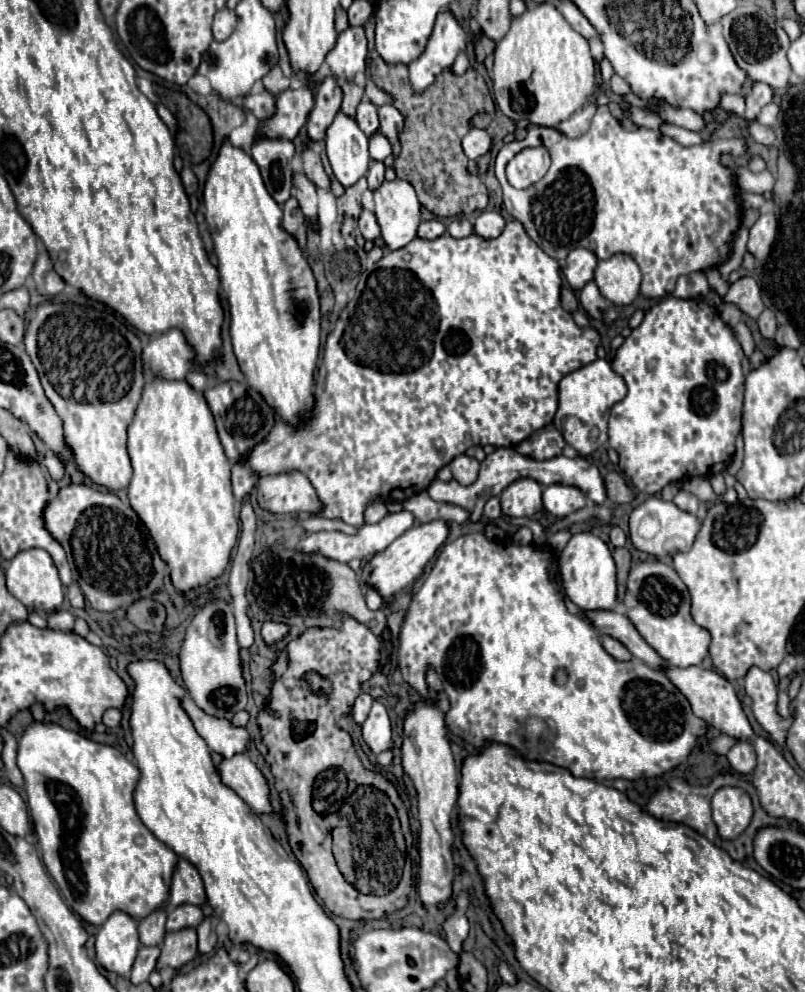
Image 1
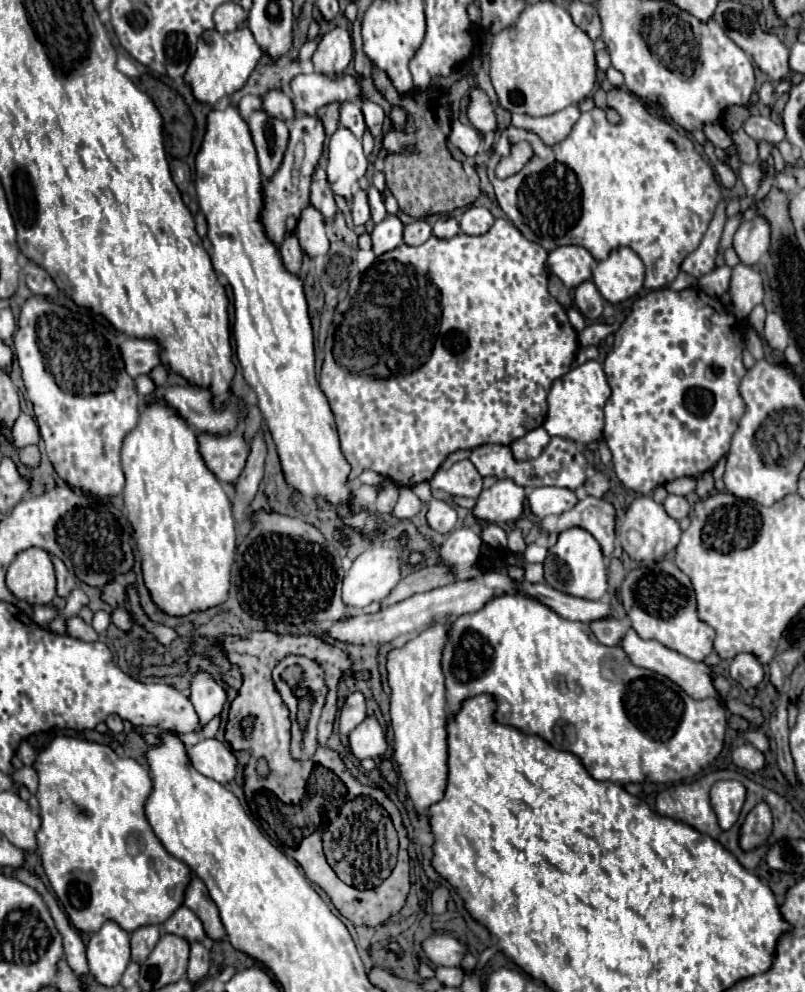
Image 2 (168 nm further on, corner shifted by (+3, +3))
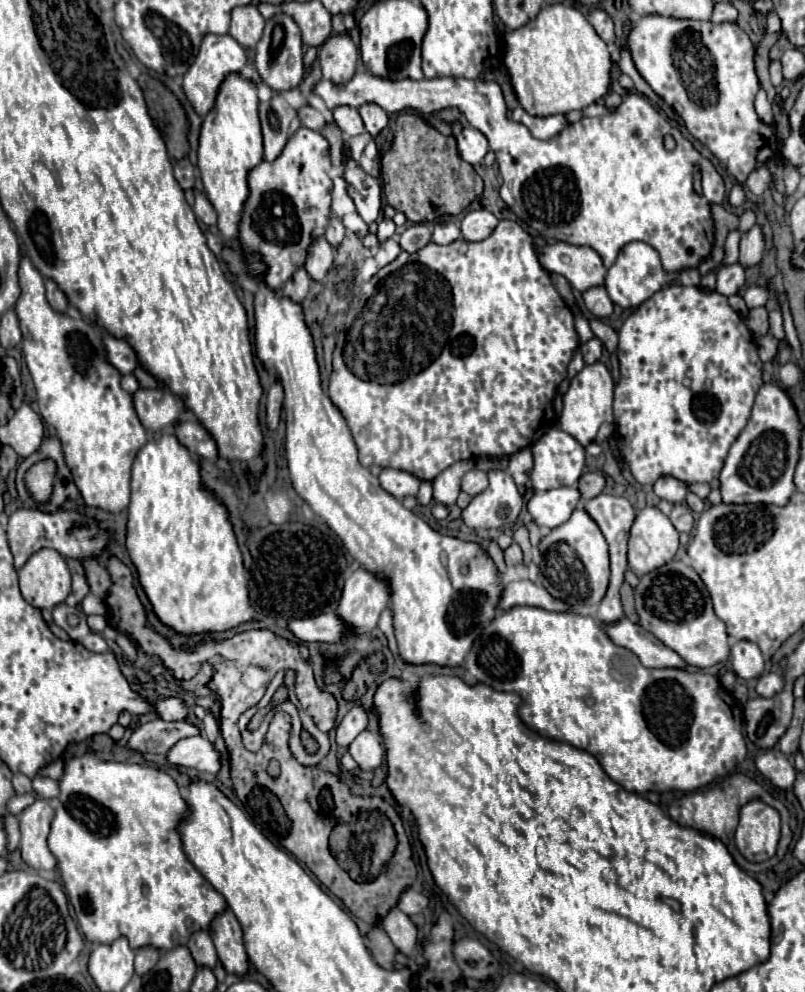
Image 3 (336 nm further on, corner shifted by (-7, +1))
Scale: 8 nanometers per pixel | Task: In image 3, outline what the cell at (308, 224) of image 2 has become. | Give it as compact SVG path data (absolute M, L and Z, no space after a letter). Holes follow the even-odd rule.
M318 237L318 241L312 241L312 245L308 249L306 265L304 265L308 275L316 281L322 281L326 271L332 267L334 255L336 255L336 249L324 237Z

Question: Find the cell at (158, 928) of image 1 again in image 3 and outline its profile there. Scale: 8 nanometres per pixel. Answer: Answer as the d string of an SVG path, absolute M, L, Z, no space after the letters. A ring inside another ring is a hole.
M146 945L146 947L136 949L136 961L134 961L136 973L138 973L138 975L146 975L146 973L156 965L158 957L160 957L160 951L158 951L156 947Z

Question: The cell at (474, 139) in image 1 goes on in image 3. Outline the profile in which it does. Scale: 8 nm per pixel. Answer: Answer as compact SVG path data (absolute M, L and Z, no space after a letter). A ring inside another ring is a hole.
M466 127L462 129L462 133L456 137L458 141L458 153L464 161L476 165L484 159L484 155L488 153L488 139L474 127Z

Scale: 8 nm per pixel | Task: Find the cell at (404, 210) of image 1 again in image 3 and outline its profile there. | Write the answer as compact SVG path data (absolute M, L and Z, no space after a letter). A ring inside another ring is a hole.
M392 237L390 241L382 241L382 243L378 245L378 249L374 251L374 257L376 257L378 265L384 267L384 265L392 263L392 261L400 255L400 251L402 251L402 247L400 247L398 241Z

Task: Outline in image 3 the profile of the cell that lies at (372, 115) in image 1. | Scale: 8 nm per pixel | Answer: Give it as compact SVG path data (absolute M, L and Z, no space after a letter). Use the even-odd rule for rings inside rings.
M336 107L334 109L334 121L336 121L336 125L342 129L342 133L346 137L360 135L360 133L366 131L366 127L362 125L360 113L354 107Z

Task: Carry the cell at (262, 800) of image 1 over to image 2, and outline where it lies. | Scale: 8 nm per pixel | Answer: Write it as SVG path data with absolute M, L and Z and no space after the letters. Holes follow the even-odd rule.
M202 739L194 747L188 747L190 763L202 775L218 781L228 783L236 773L236 757L228 749L228 745L220 743L218 739Z

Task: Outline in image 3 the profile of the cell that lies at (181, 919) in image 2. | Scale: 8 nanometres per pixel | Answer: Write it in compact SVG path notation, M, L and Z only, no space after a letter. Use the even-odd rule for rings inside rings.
M200 929L200 931L192 933L186 945L198 965L208 965L208 967L216 965L218 957L216 957L216 949L214 949L214 943L212 943L208 931Z

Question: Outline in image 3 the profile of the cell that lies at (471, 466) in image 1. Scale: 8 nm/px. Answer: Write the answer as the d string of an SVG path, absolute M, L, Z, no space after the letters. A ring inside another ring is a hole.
M470 469L464 477L462 477L462 491L468 493L470 497L476 497L478 493L482 493L488 485L488 475L480 469Z

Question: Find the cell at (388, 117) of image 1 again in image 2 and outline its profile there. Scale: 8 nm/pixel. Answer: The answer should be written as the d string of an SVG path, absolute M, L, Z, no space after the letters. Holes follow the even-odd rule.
M364 101L360 109L362 109L362 115L364 115L364 123L370 129L372 137L378 137L382 133L382 125L384 125L386 113L382 111L382 107L378 107L372 101Z

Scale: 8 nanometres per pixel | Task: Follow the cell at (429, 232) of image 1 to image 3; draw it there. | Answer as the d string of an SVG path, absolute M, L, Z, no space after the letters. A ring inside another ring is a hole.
M418 223L418 225L408 227L404 231L404 235L400 237L400 245L408 253L416 253L418 249L426 247L430 241L432 241L432 233L430 233L430 227L424 225L424 223Z

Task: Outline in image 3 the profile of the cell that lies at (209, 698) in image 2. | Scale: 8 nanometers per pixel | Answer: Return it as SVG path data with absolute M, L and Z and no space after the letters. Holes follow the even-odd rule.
M208 711L202 723L204 723L204 731L206 731L206 737L208 737L210 741L216 741L216 735L218 735L218 721L216 721L214 713L212 713L212 711Z

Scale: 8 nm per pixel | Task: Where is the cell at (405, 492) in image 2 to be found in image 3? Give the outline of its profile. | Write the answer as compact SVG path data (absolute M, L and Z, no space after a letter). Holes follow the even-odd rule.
M424 481L424 483L420 485L420 491L418 491L416 499L418 499L418 505L422 505L422 507L432 501L432 483L430 483L430 481Z

